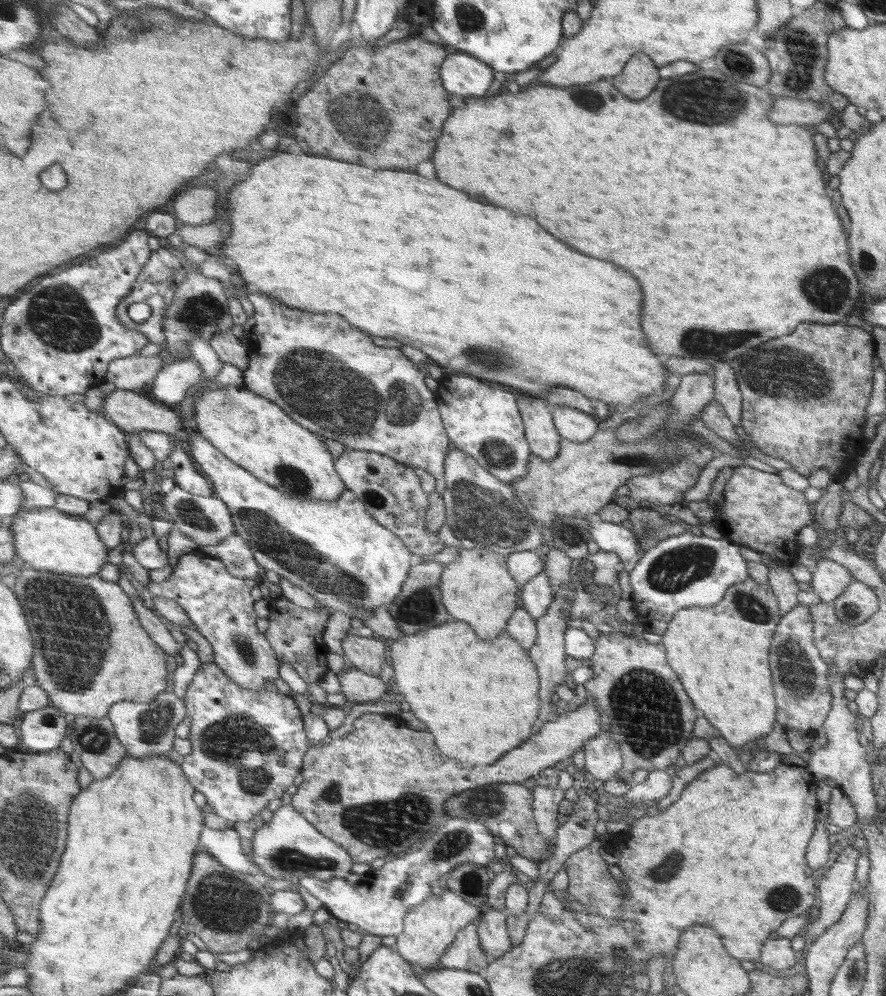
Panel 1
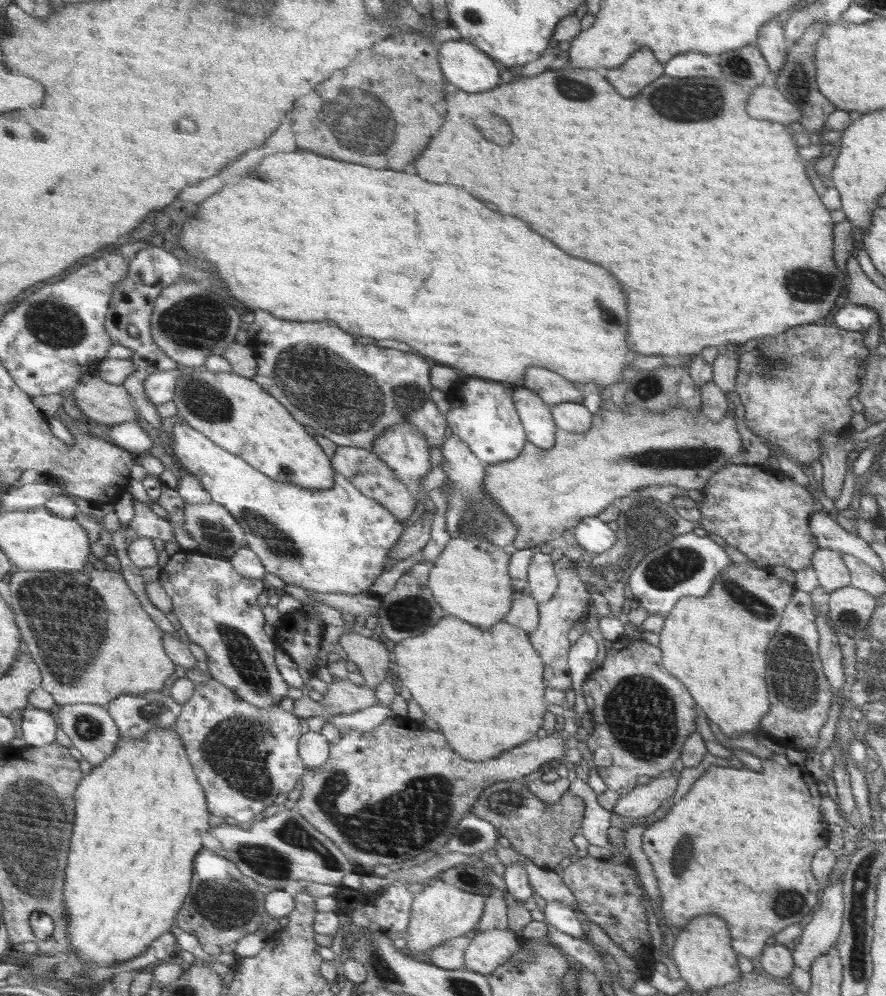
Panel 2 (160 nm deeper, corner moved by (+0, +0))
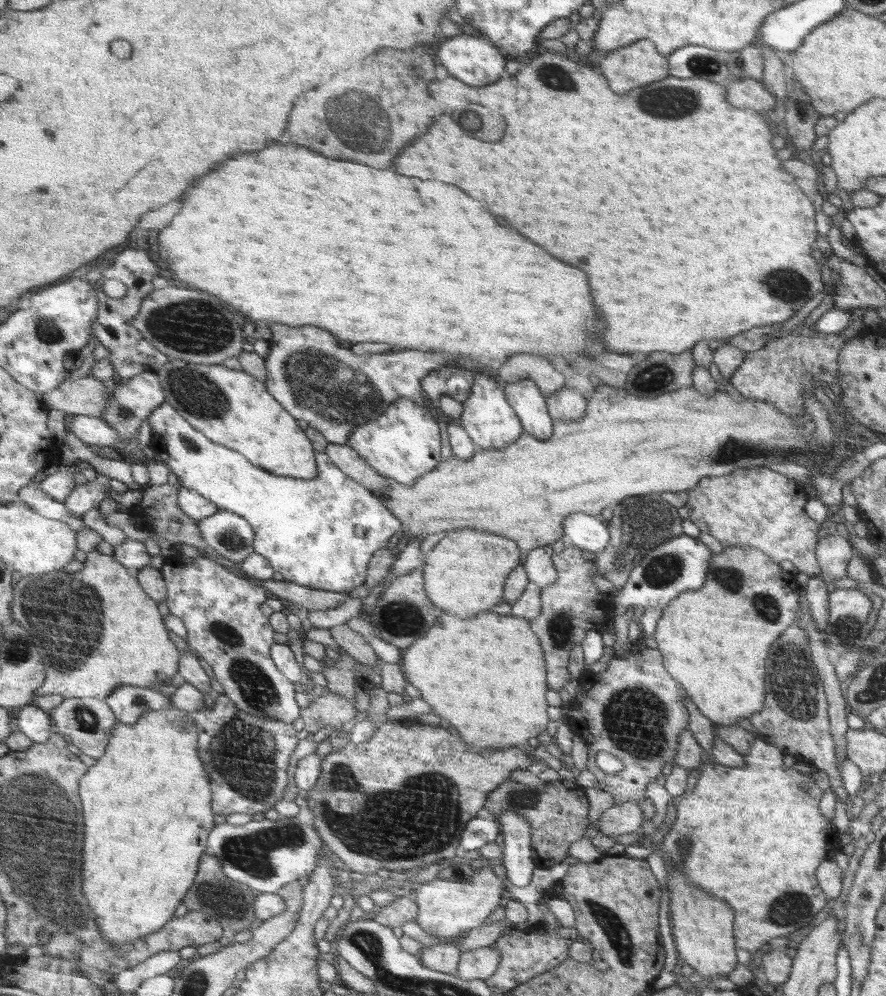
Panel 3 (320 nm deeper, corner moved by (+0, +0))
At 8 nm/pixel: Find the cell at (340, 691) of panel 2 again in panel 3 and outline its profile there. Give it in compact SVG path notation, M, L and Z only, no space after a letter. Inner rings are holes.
M323 690L303 710L302 722L304 722L304 729L314 735L328 724L341 729L345 722L352 720L357 714L355 702L350 702L339 694Z

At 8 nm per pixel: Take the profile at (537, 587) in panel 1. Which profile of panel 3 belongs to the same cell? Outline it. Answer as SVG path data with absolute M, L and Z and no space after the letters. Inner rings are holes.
M535 548L524 554L523 569L530 583L537 584L541 589L553 585L558 575L550 554L542 548Z

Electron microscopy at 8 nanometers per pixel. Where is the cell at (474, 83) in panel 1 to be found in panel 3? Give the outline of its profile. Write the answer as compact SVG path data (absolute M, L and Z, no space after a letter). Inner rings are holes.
M456 35L442 40L436 48L438 48L436 51L439 62L448 69L449 76L470 86L484 86L496 82L505 75L506 58L500 53L498 47L484 37Z

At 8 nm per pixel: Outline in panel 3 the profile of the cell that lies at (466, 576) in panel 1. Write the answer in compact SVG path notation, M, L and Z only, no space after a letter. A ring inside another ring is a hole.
M470 528L447 531L434 548L426 552L423 587L434 606L456 616L480 615L501 601L505 582L511 572L522 564L524 553L516 541Z

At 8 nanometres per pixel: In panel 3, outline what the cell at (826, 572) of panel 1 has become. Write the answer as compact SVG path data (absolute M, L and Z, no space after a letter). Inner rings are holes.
M840 534L826 535L817 546L817 561L821 572L833 579L846 578L847 565L853 558L853 548Z

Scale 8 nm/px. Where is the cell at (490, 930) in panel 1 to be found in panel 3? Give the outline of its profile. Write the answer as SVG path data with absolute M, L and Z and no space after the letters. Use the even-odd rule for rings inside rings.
M491 944L461 953L456 974L464 980L485 980L498 968L501 954Z

